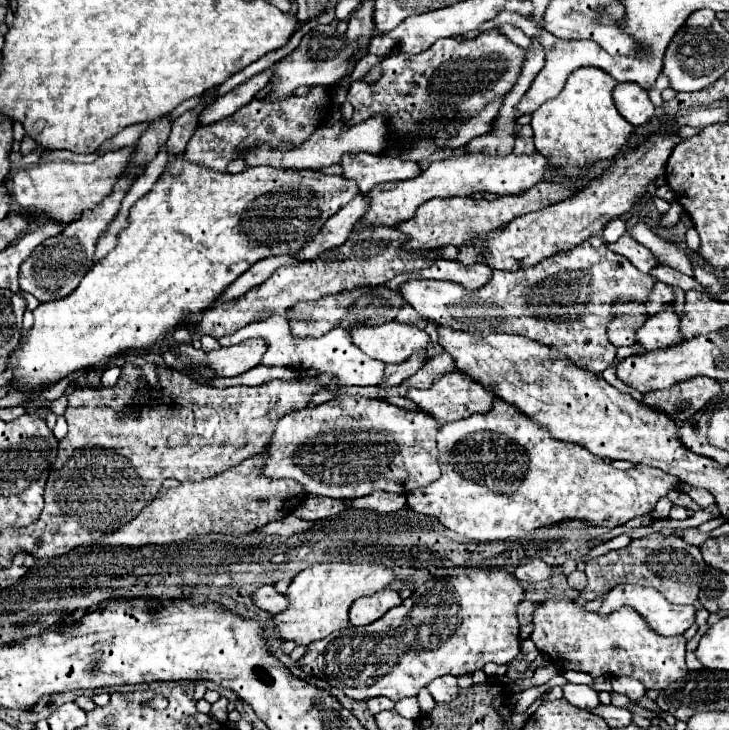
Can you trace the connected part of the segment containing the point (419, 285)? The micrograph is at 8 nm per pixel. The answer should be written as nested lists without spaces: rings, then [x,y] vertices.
[[[592,236],[568,252],[558,252],[544,258],[534,268],[518,272],[494,270],[492,280],[482,290],[464,290],[454,282],[442,280],[410,280],[400,286],[404,300],[414,310],[436,326],[448,326],[452,330],[470,332],[476,338],[484,338],[494,332],[518,334],[530,340],[538,340],[546,346],[566,344],[566,358],[584,370],[594,374],[606,370],[614,358],[616,347],[607,336],[608,322],[614,318],[612,308],[618,300],[630,300],[646,304],[654,286],[650,274],[628,274],[626,282],[616,280],[616,274],[602,272],[602,260],[612,260],[612,250]]]

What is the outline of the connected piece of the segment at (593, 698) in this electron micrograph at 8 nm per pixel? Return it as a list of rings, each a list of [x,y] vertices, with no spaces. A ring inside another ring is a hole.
[[[566,684],[564,686],[564,698],[576,706],[576,708],[582,708],[582,710],[594,710],[600,706],[600,698],[598,698],[598,692],[590,686],[584,686],[584,684]]]

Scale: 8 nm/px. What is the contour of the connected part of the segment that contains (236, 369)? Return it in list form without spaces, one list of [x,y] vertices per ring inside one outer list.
[[[246,340],[228,348],[218,348],[206,354],[206,366],[216,372],[216,376],[238,376],[260,364],[266,352],[264,340]]]

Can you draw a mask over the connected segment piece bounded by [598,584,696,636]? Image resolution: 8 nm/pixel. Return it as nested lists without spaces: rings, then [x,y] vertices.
[[[618,584],[616,588],[610,590],[608,598],[604,600],[604,604],[600,606],[600,614],[610,614],[612,610],[620,608],[620,606],[632,606],[636,612],[642,614],[642,618],[646,618],[648,626],[662,634],[662,636],[676,636],[676,634],[684,634],[696,620],[696,606],[690,604],[690,606],[676,606],[676,604],[670,604],[666,602],[666,598],[654,590],[654,588],[646,588],[646,586],[638,586],[638,584]]]

